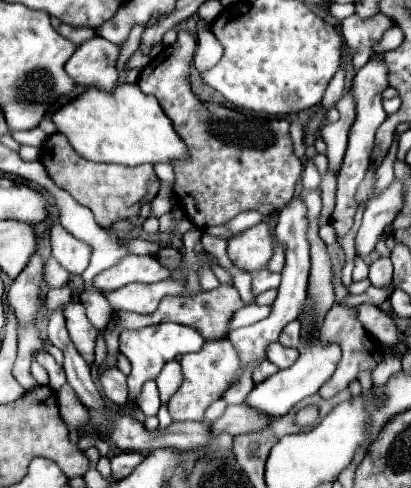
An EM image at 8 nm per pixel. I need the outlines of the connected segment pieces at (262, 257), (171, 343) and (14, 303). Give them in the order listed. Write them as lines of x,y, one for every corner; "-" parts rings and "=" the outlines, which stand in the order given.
267,220
229,238
227,254
233,260
233,264
245,272
261,270
273,254
=
163,322
159,326
147,326
147,328
141,328
141,330
121,332
119,334
119,352
125,354
131,362
131,374
127,376
129,398
135,398
139,394
143,382
155,380
165,362
173,360
177,354
197,352
203,346
203,342
205,342
205,338
199,334
197,328
173,324
173,322
=
35,252
35,256
31,256
31,260
27,262
27,268
13,280
7,292
7,300
17,314
19,326
37,320
37,312
41,306
39,302
41,282
43,282
43,258
39,256
39,252

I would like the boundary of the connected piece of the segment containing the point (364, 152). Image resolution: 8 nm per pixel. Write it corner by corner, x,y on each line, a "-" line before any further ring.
375,56
373,60
369,60
353,78
353,100
355,100
355,122
349,130
349,144
347,144
347,152
341,164
341,170
337,174
337,204
335,210
329,218
329,224
335,228
337,238
343,238
351,228
353,228
353,216
357,210
357,200
355,200
355,192
359,188
359,184
363,182
369,166
371,166
371,152
373,152
373,144
375,144
375,132
377,128
385,122
387,114
381,106
381,92
387,88
387,68
383,62
379,62
379,56

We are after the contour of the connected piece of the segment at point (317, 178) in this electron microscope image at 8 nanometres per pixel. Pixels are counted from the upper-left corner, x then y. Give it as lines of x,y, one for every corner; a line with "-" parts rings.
313,158
307,160
307,166
305,166
305,172
303,172
303,186
305,188
317,188
321,184
321,174
313,162

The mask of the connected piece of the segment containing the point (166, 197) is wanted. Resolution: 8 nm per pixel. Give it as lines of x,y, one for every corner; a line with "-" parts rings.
161,182
161,188
159,188
155,200
151,202
151,208
153,208
151,216
161,216
165,212
171,212
171,196
173,196
171,186
167,182

